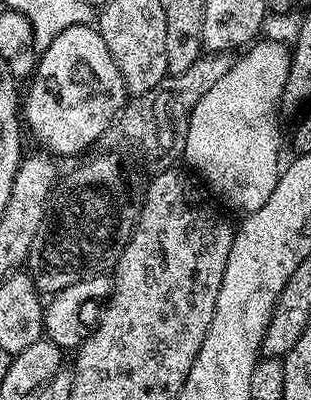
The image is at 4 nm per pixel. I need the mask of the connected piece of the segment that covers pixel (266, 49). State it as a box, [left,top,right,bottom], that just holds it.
[182,40,292,215]

